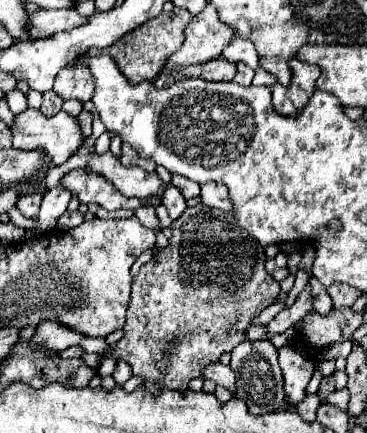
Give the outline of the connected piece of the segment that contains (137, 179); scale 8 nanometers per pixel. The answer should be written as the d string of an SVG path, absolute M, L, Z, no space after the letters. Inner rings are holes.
M110 151L104 155L94 155L86 169L104 175L126 197L162 197L166 187L166 183L160 181L158 173L146 173L140 167L124 167Z

